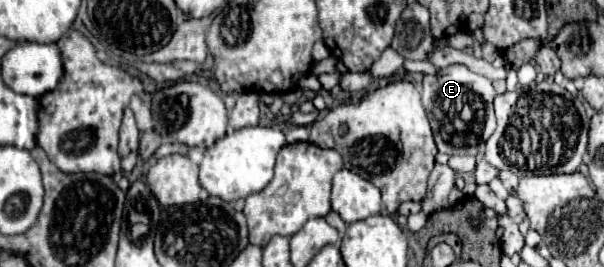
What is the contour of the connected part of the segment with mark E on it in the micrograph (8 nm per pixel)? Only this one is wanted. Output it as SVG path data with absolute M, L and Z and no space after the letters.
M448 65L436 75L422 79L422 105L428 113L434 141L440 153L446 155L478 155L484 151L484 141L492 133L492 81L470 71L466 65Z

